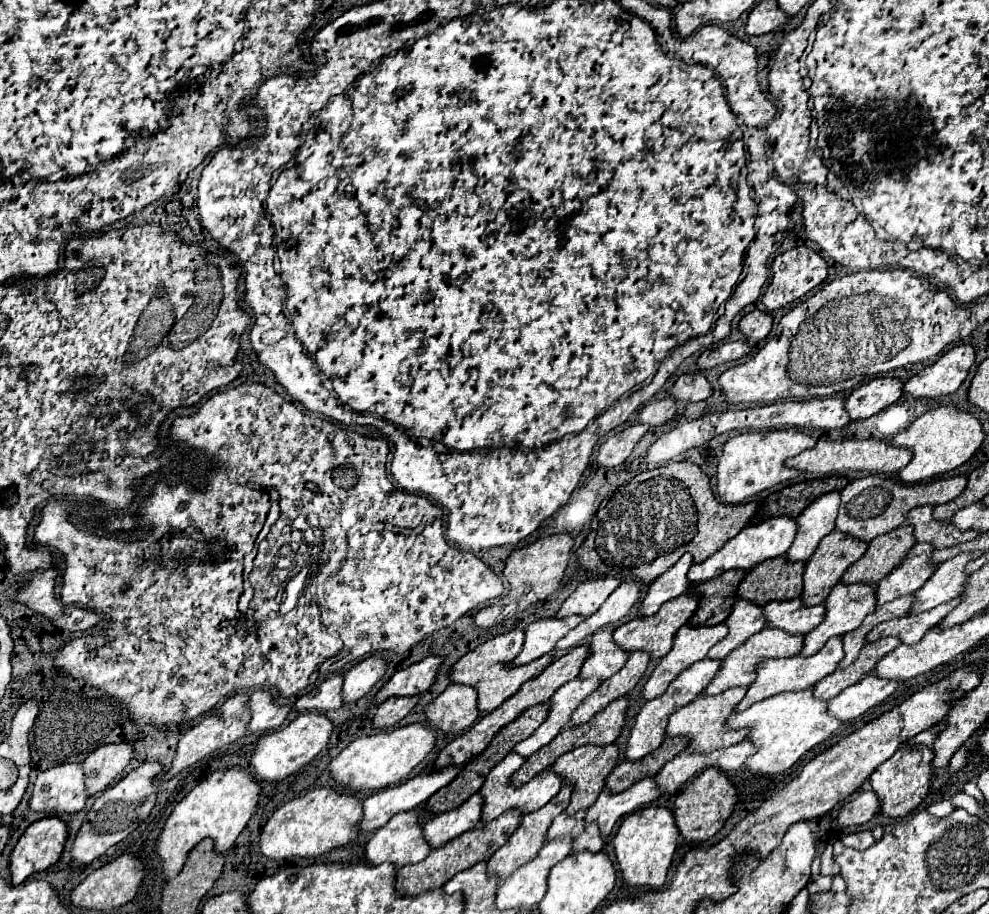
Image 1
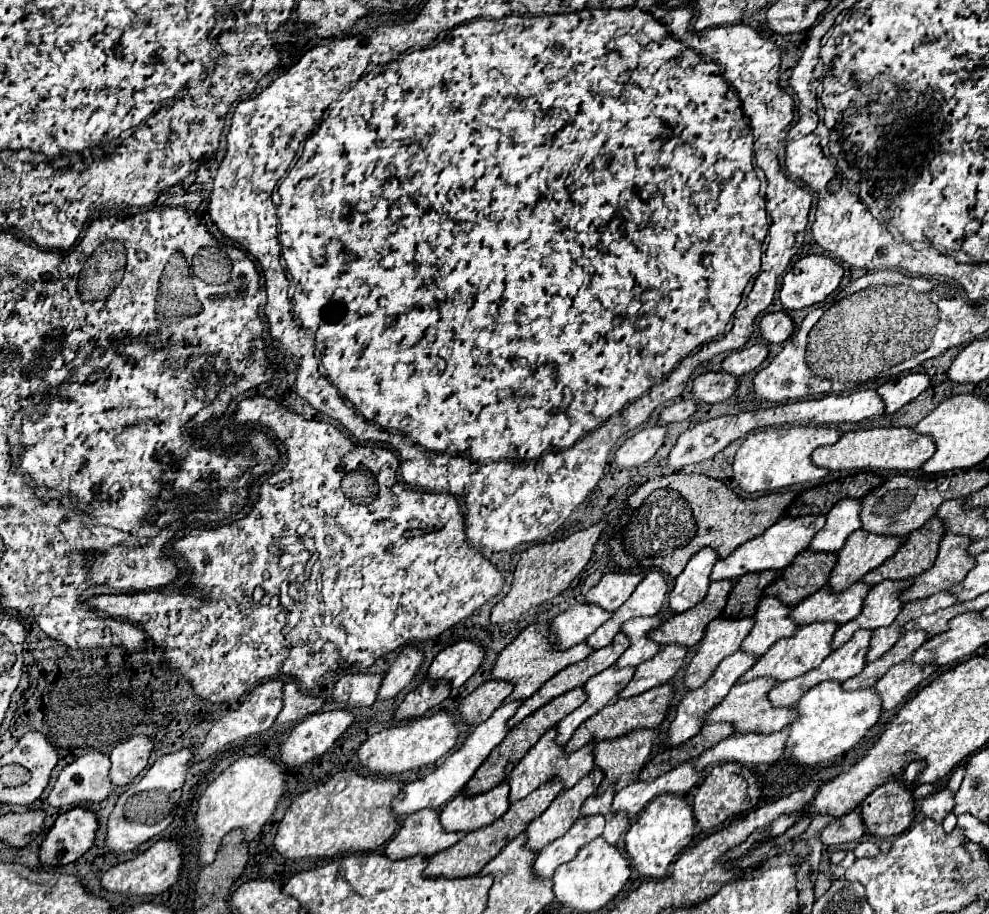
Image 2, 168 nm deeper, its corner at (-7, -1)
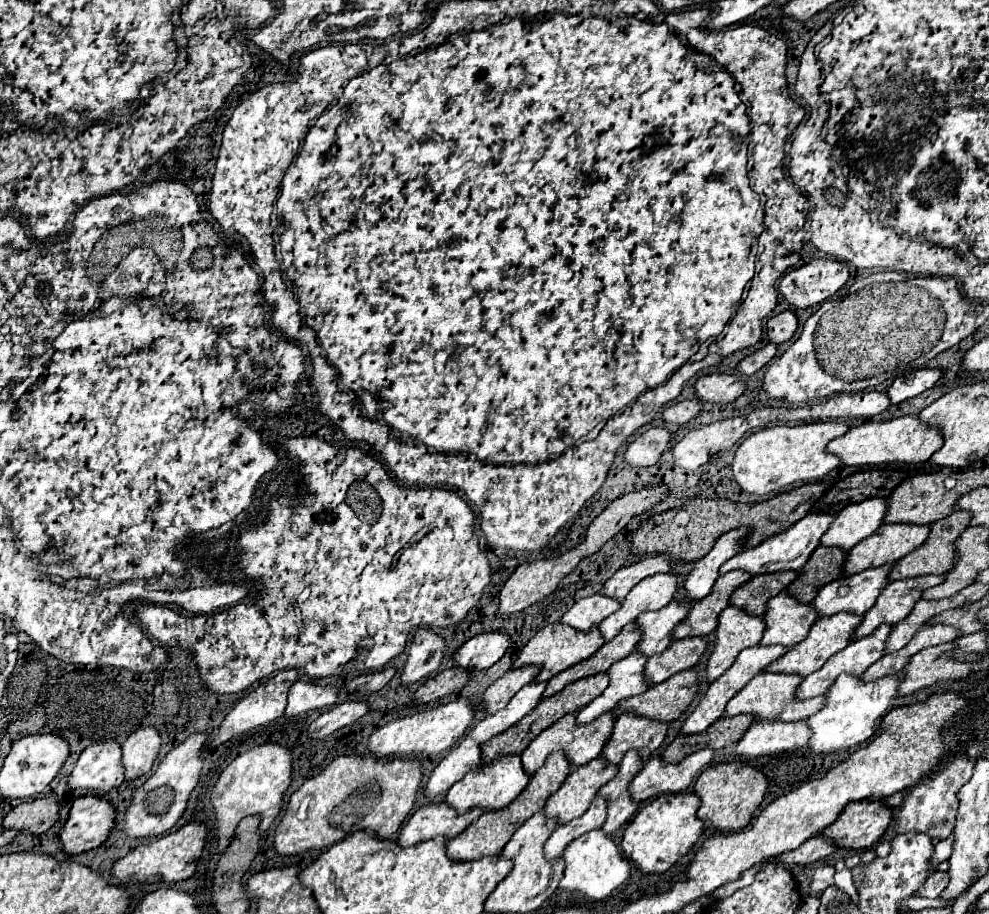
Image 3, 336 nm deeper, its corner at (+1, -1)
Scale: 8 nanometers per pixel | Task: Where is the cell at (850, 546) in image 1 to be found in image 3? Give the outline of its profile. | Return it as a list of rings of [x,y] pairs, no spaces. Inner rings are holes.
[[[882,524],[866,542],[848,552],[846,574],[858,574],[866,568],[892,564],[920,548],[930,534],[928,524]]]

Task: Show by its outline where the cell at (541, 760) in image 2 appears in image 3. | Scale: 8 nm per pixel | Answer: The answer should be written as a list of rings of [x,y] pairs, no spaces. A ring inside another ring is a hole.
[[[570,712],[570,714],[566,714],[564,718],[560,718],[558,722],[554,722],[550,728],[546,728],[538,738],[534,738],[534,740],[530,742],[530,746],[522,752],[522,764],[524,764],[524,768],[528,770],[528,774],[534,774],[534,772],[544,764],[544,760],[548,758],[548,754],[550,754],[552,750],[558,750],[558,748],[562,748],[562,750],[566,752],[570,764],[574,764],[574,766],[580,766],[580,764],[584,764],[584,762],[590,762],[590,760],[594,760],[596,756],[602,754],[604,744],[606,744],[606,742],[610,740],[610,736],[612,736],[614,722],[616,722],[616,714],[606,712],[606,714],[602,714],[600,718],[596,718],[594,722],[590,722],[590,724],[578,724],[578,722],[576,722],[576,712]]]

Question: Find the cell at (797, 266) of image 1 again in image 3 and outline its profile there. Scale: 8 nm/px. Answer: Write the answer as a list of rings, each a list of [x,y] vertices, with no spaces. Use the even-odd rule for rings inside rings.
[[[818,258],[818,260],[808,262],[802,268],[790,270],[780,280],[780,292],[784,294],[784,298],[794,308],[810,308],[810,306],[816,306],[816,304],[824,302],[832,294],[836,294],[848,282],[848,276],[850,276],[850,270],[848,270],[848,266],[844,262],[840,262],[840,260],[828,260],[828,258]]]

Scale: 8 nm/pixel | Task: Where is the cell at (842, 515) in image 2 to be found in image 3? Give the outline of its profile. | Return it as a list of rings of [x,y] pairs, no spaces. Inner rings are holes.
[[[870,498],[858,504],[846,506],[846,510],[838,512],[834,526],[824,534],[822,546],[838,546],[844,550],[854,548],[858,542],[872,536],[888,514],[886,498]]]

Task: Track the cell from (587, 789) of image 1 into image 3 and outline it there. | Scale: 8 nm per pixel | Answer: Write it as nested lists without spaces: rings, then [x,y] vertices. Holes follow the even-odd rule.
[[[620,714],[614,726],[614,734],[604,746],[602,756],[608,758],[612,764],[620,764],[628,750],[638,750],[646,762],[650,754],[662,744],[666,732],[668,724],[664,722],[642,718],[636,714]]]

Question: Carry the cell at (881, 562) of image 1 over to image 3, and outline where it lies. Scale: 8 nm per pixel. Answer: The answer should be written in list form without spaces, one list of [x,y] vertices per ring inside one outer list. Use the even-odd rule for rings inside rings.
[[[956,510],[950,518],[934,522],[930,538],[922,544],[922,548],[910,552],[906,558],[894,564],[894,574],[890,574],[890,580],[924,574],[946,574],[956,564],[954,542],[970,526],[970,518],[970,512]]]

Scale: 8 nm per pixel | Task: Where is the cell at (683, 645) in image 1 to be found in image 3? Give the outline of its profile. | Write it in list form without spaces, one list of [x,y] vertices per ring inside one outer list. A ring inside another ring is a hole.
[[[728,606],[720,614],[716,628],[716,646],[706,666],[708,680],[718,680],[736,662],[736,656],[744,648],[756,646],[762,640],[764,628],[766,624],[760,616],[750,616],[736,606]]]

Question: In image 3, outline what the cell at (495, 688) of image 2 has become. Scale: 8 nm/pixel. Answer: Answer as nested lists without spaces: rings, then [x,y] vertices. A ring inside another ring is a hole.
[[[524,666],[524,668],[514,668],[510,672],[506,672],[500,680],[496,680],[486,692],[484,692],[484,702],[486,702],[486,712],[494,714],[498,710],[502,710],[512,696],[526,684],[530,684],[536,674],[538,674],[538,666]]]

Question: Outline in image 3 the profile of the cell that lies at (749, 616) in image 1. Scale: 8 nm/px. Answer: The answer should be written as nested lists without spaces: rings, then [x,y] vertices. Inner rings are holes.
[[[782,592],[770,598],[768,602],[768,610],[764,614],[766,630],[764,630],[764,638],[760,644],[762,646],[782,644],[782,646],[792,648],[808,636],[810,626],[818,618],[820,616],[812,604],[802,604],[794,596]]]

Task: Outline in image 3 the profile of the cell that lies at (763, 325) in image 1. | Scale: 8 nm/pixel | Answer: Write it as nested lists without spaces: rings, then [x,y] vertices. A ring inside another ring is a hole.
[[[792,310],[780,312],[778,316],[768,320],[768,338],[774,344],[782,344],[782,342],[786,342],[786,340],[790,340],[794,336],[796,328],[798,328],[796,314]]]

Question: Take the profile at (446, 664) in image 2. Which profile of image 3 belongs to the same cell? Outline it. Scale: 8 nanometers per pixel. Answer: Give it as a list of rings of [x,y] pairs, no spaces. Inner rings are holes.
[[[484,632],[470,638],[456,654],[454,660],[462,668],[484,670],[496,664],[510,650],[510,634],[508,632]]]

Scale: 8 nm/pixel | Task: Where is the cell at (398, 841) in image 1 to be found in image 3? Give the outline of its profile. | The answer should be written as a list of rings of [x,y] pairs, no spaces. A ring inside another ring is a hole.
[[[446,802],[422,806],[404,822],[404,826],[398,834],[398,844],[402,848],[406,848],[406,846],[412,846],[416,842],[424,842],[424,840],[430,840],[436,836],[454,838],[482,814],[484,814],[484,810],[468,810],[464,814],[458,814]]]

